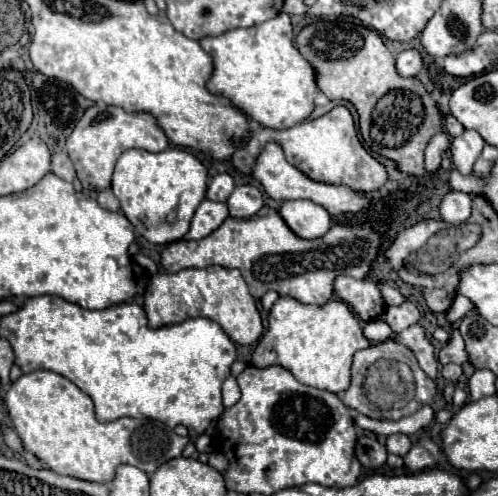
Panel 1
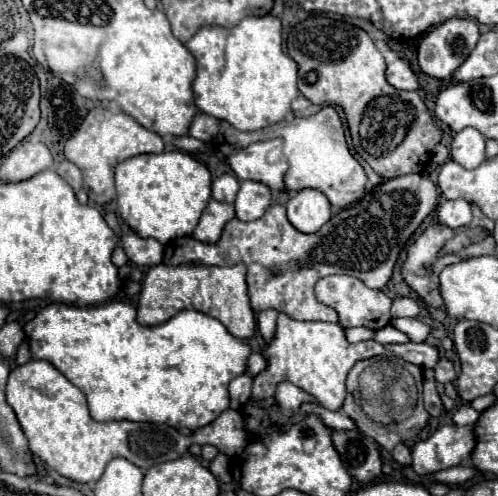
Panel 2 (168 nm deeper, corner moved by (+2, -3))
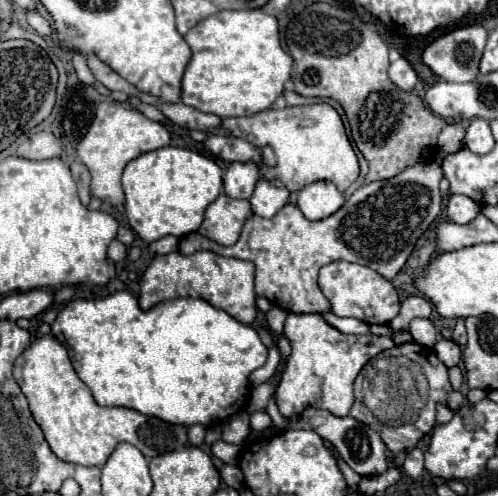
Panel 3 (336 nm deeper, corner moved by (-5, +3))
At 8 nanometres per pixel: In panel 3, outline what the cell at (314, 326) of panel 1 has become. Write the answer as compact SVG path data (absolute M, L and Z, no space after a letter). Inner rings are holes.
M289 313L285 321L285 337L291 343L291 355L287 357L285 371L275 389L275 403L283 417L301 413L307 407L327 409L337 417L345 417L353 405L353 381L361 367L377 353L391 349L395 343L389 337L345 335L331 327L323 315L297 315Z

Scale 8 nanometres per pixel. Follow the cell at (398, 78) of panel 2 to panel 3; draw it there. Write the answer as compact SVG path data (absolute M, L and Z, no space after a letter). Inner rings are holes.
M399 57L397 61L391 63L391 67L389 67L389 79L391 79L399 89L403 89L403 91L411 91L411 89L417 85L417 81L419 81L417 73L415 73L413 67L409 65L409 61L403 59L403 57Z

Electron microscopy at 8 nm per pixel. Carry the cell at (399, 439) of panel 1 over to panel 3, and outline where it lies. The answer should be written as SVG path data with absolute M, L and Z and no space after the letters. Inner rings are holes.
M411 449L407 451L407 457L405 457L405 463L403 463L403 471L417 479L423 475L423 453L419 449Z

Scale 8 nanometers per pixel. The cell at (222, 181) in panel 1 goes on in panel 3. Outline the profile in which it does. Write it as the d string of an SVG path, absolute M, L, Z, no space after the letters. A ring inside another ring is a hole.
M231 163L223 175L223 189L233 199L249 199L257 179L259 169L255 163Z

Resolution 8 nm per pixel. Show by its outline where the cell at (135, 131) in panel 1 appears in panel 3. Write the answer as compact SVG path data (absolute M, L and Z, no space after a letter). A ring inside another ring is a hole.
M115 101L99 103L89 131L77 145L77 157L87 165L87 169L91 171L91 177L93 177L91 195L109 205L123 203L125 201L123 187L121 187L123 167L131 159L135 159L147 151L155 151L159 147L169 145L169 141L171 141L171 135L165 125L149 121L145 115L141 115L139 111L135 111L127 105L121 105Z

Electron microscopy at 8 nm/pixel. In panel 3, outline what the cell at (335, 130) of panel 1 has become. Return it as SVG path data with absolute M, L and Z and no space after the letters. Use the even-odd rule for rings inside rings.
M317 103L317 105L303 105L303 107L285 107L285 109L269 109L251 117L235 117L235 119L223 119L223 129L231 137L239 137L245 141L251 141L253 145L271 145L277 153L277 167L261 167L261 175L265 179L279 179L289 191L299 191L309 183L315 181L333 181L335 187L343 193L357 177L359 177L359 159L347 139L343 121L339 113L329 103Z

